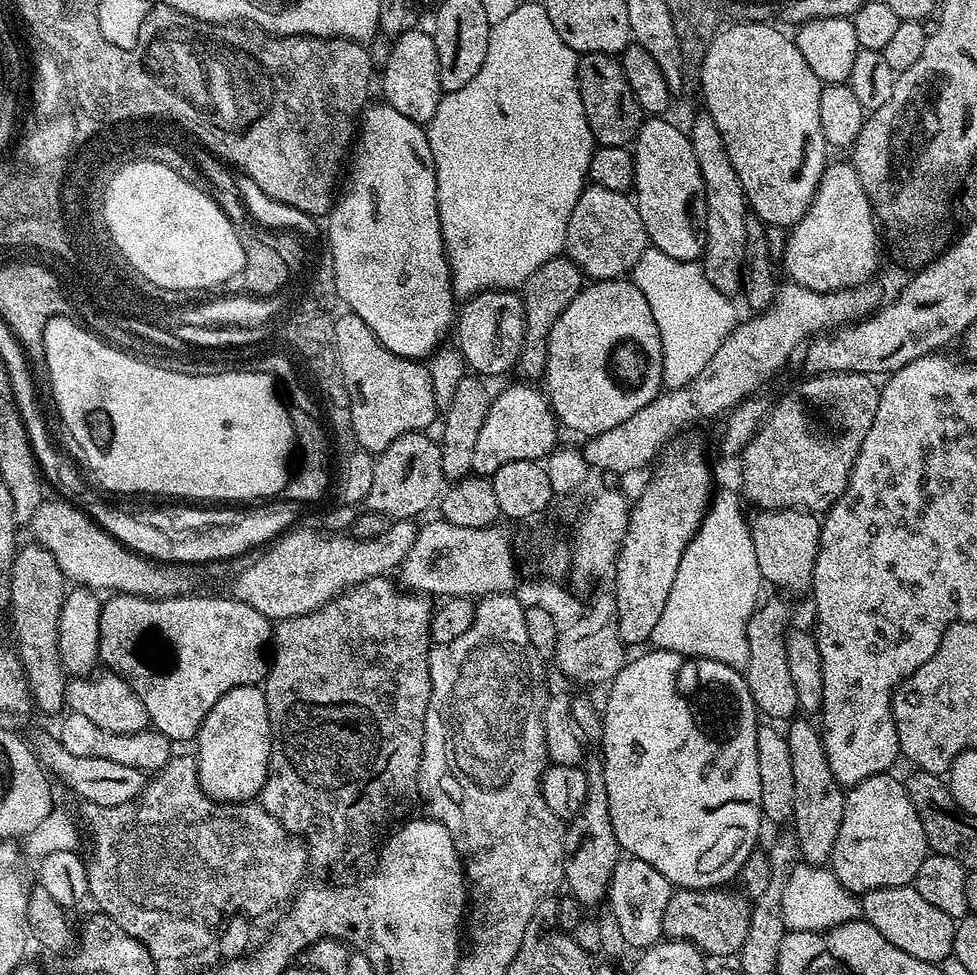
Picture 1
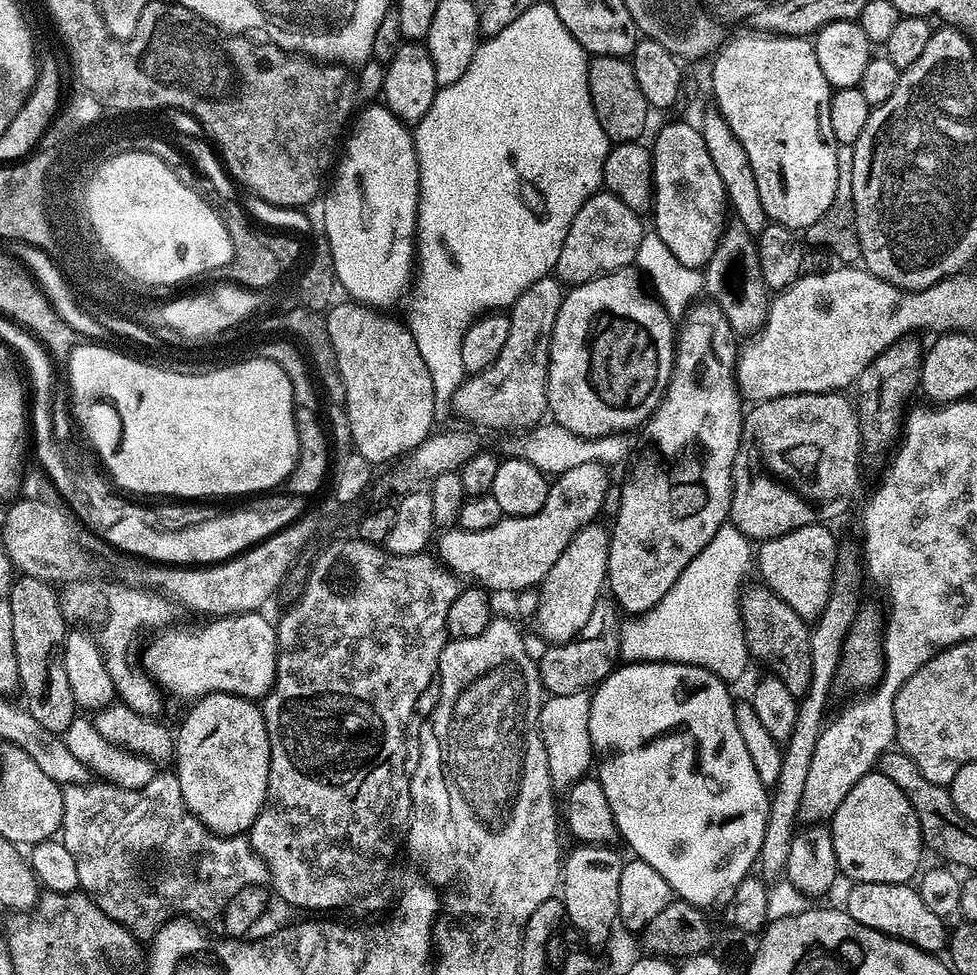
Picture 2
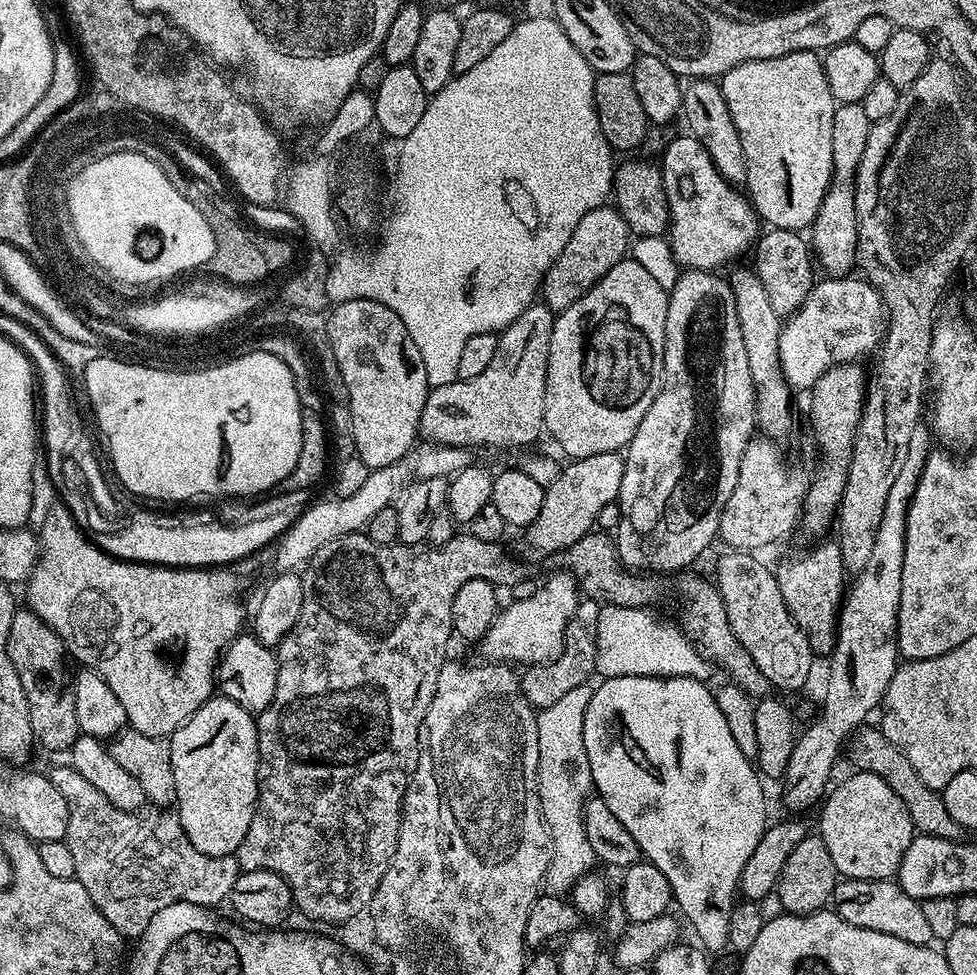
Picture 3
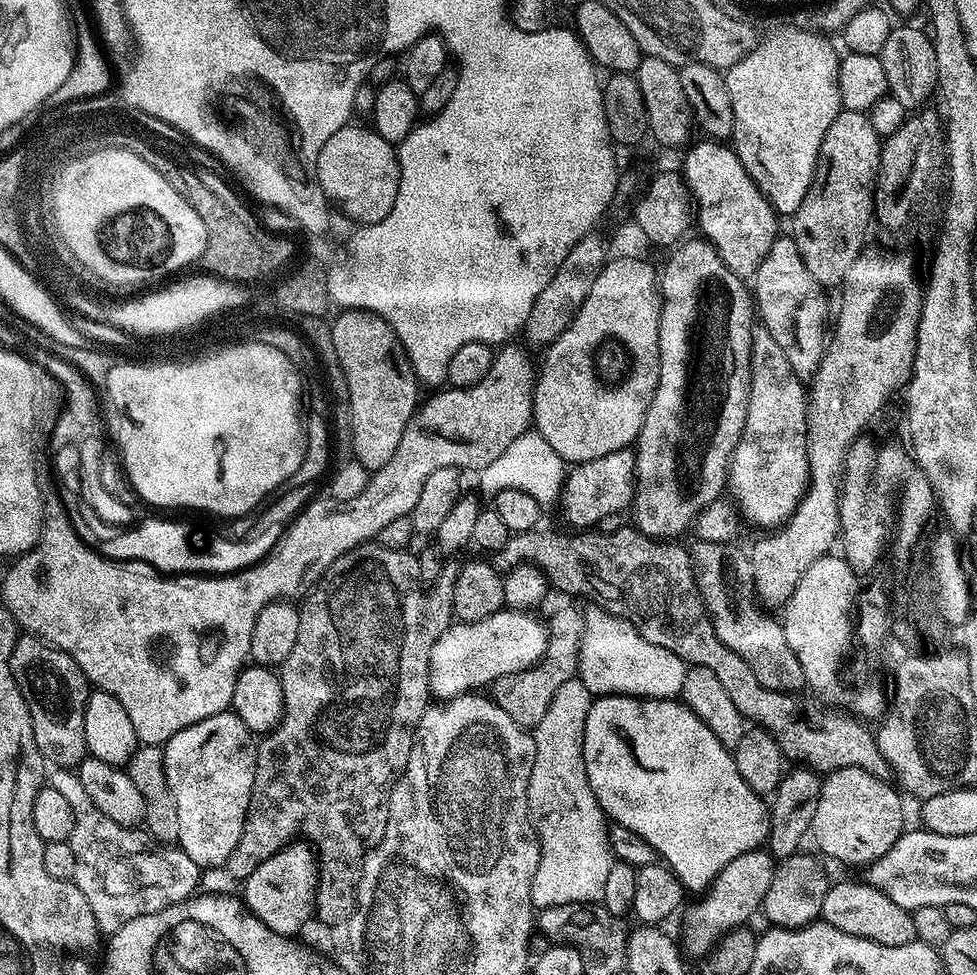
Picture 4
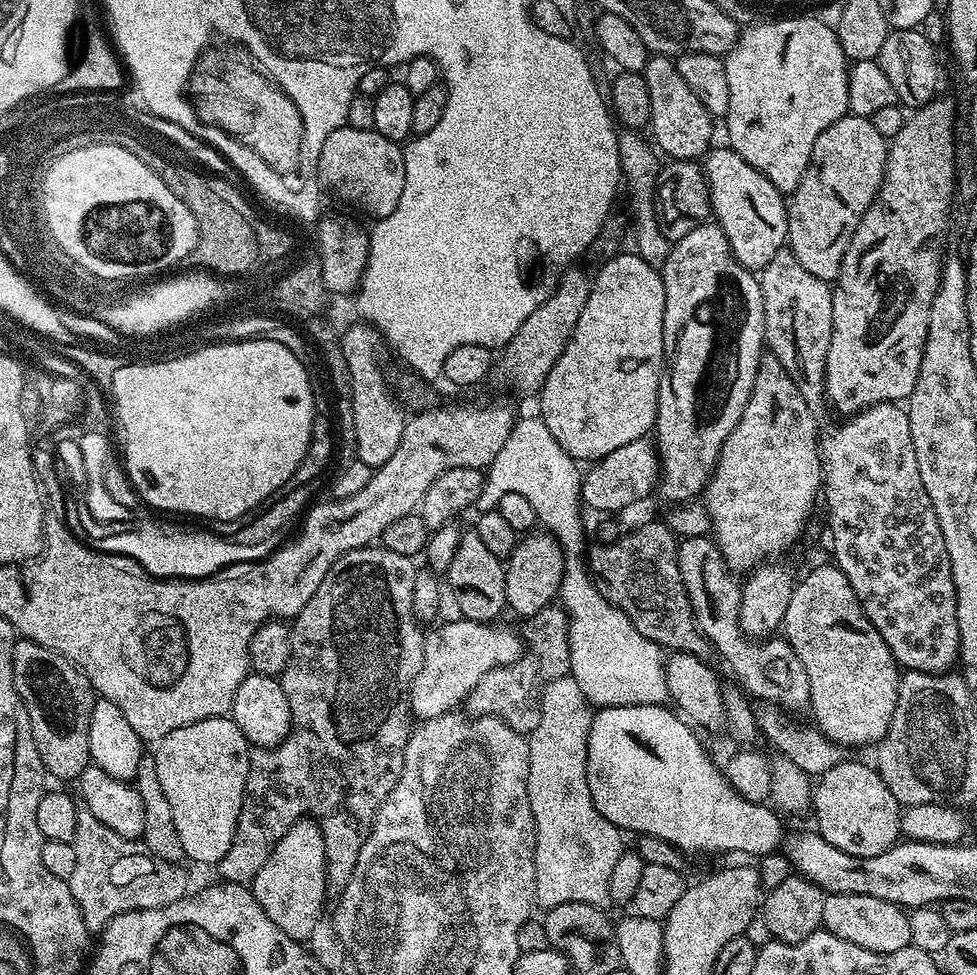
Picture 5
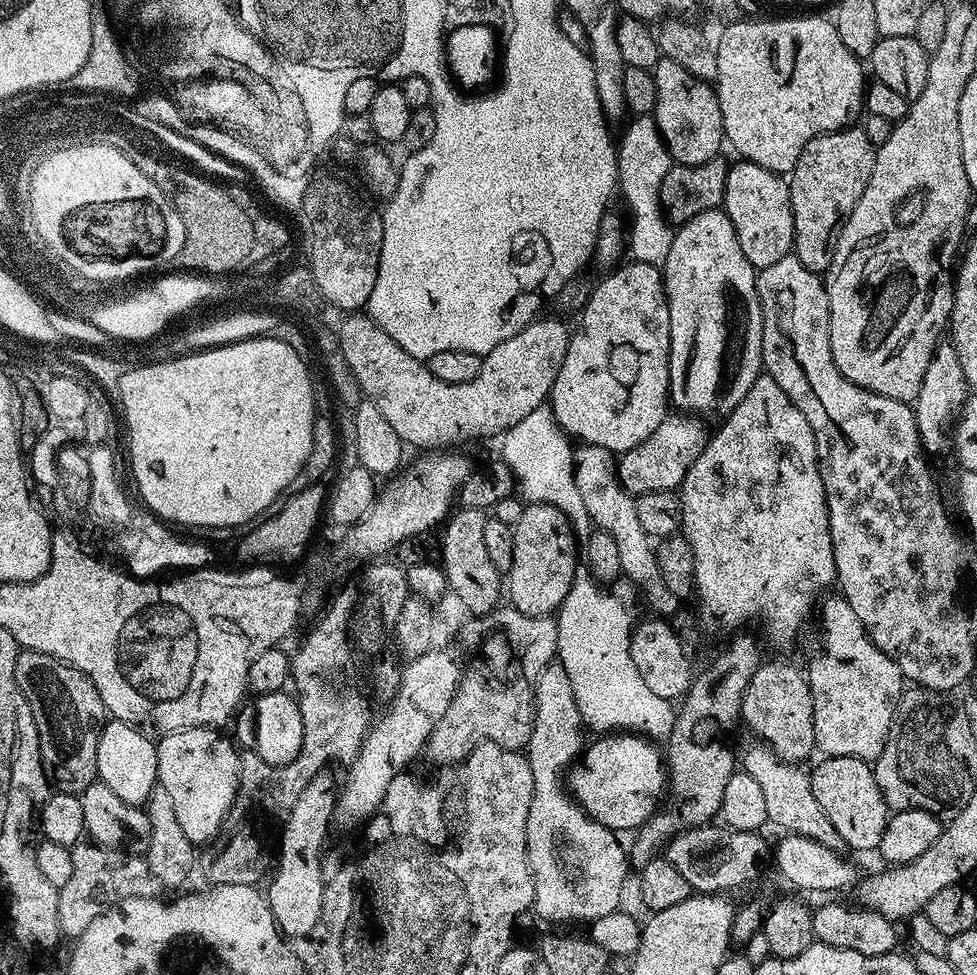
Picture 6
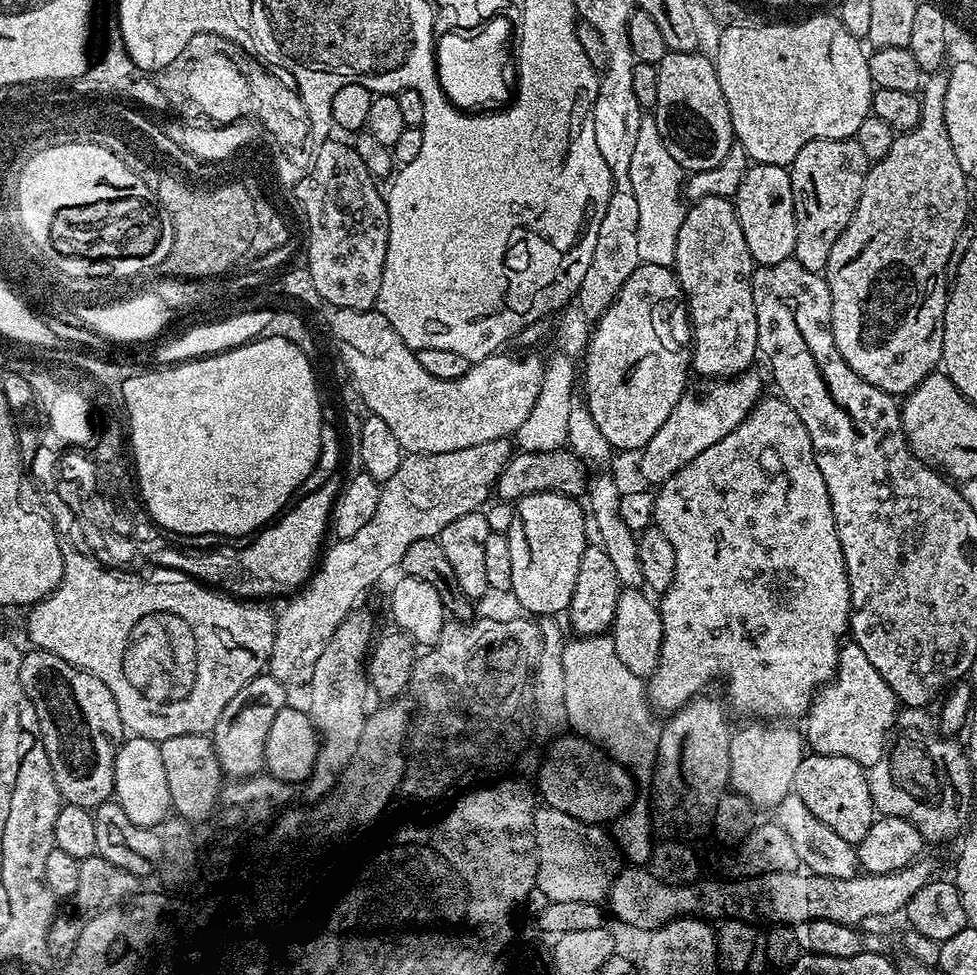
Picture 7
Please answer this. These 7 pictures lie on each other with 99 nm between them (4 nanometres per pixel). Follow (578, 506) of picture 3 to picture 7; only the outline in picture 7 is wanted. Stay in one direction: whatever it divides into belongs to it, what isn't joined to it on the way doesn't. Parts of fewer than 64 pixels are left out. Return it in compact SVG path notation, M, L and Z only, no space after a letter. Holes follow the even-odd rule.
M756 370L739 372L731 378L720 378L705 396L695 400L692 394L685 395L684 399L670 410L670 418L662 422L662 426L646 442L646 446L639 453L640 472L653 486L659 486L665 480L669 480L682 466L694 462L702 450L714 446L714 442L722 442L730 430L737 428L748 417L748 411L756 406L756 403L765 395L766 389L760 381Z

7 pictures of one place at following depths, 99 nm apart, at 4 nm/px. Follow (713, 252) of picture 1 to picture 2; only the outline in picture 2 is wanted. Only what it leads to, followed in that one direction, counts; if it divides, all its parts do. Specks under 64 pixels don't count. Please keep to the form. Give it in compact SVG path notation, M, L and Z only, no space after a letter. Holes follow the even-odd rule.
M735 222L729 224L729 228L727 225L721 231L720 238L716 241L714 254L710 254L708 263L702 269L704 273L704 292L707 295L712 295L709 296L711 303L717 304L722 310L722 314L726 314L726 318L730 322L733 332L739 334L741 337L748 338L759 332L762 325L764 325L770 303L770 292L760 273L760 266L756 263L755 239L741 224Z

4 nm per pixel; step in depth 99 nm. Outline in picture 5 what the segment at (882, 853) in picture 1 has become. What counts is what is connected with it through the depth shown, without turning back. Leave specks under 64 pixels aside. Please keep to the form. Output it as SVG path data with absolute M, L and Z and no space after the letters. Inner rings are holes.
M845 758L838 766L821 774L812 790L811 811L816 812L819 839L855 856L882 854L902 836L902 805L896 801L894 794L890 794L879 771L871 763L868 764Z

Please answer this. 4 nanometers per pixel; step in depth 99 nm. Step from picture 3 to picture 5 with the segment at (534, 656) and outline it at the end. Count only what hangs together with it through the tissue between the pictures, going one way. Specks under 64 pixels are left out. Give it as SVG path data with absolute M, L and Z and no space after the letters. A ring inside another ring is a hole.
M455 618L425 635L422 667L414 678L410 708L420 718L455 711L490 670L514 663L524 653L521 635L494 622Z

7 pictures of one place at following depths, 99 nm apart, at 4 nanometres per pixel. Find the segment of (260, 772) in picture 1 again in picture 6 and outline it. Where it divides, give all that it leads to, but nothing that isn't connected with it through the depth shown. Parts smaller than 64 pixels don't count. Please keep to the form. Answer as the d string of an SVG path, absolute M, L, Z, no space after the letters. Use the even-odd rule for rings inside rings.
M209 727L183 728L163 733L156 744L159 787L169 792L178 823L194 846L211 845L220 835L240 790L240 752L233 737L222 733Z

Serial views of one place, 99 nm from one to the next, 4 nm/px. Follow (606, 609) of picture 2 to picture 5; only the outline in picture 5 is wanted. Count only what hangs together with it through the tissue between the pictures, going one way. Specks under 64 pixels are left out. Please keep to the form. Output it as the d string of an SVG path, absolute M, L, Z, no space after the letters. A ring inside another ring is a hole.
M549 606L534 614L522 629L526 651L512 664L496 667L474 686L466 699L466 708L474 716L496 716L515 732L530 734L538 726L540 693L554 676L570 672L568 613L560 606Z

